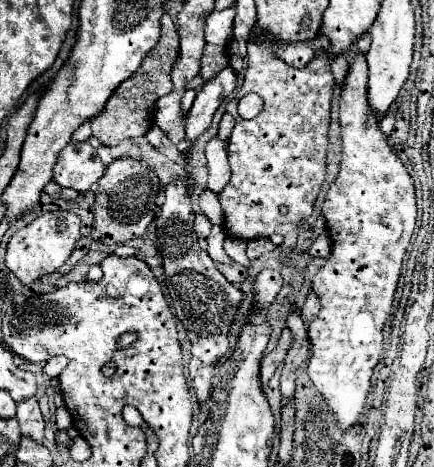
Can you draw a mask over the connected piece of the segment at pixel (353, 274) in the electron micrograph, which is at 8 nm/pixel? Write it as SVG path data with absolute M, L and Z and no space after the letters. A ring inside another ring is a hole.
M351 51L355 63L349 69L347 81L341 91L341 137L343 137L343 157L339 163L339 173L331 183L327 197L323 201L323 215L327 219L327 231L333 241L331 255L327 263L313 277L315 293L321 301L319 317L307 327L313 355L307 365L307 375L321 391L329 413L335 417L341 431L357 425L359 413L365 409L365 397L371 387L371 375L375 365L381 361L383 353L383 327L393 309L393 297L397 281L401 275L403 253L409 245L411 233L415 229L415 183L409 181L409 173L403 167L403 161L397 157L395 149L389 145L387 135L381 131L381 121L375 115L375 109L367 97L367 63L361 53Z

